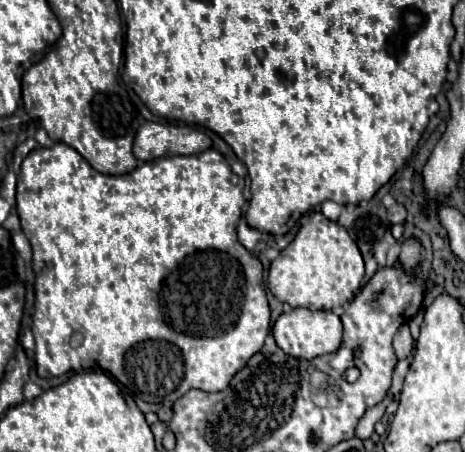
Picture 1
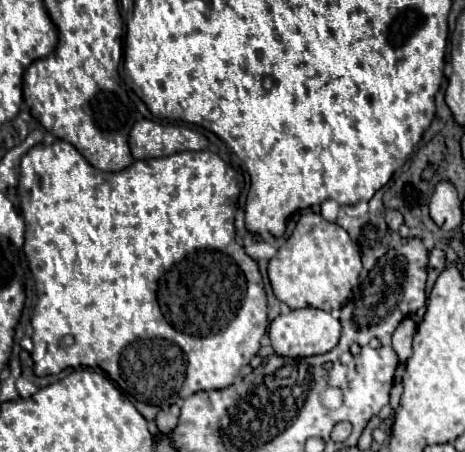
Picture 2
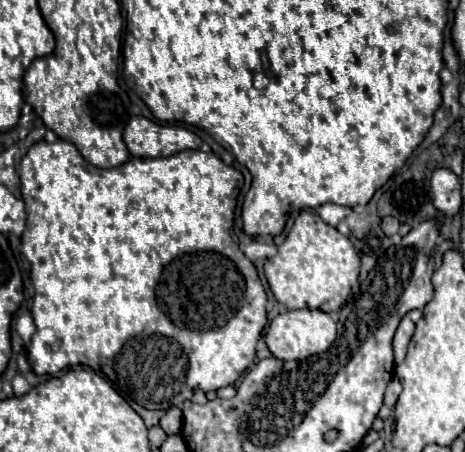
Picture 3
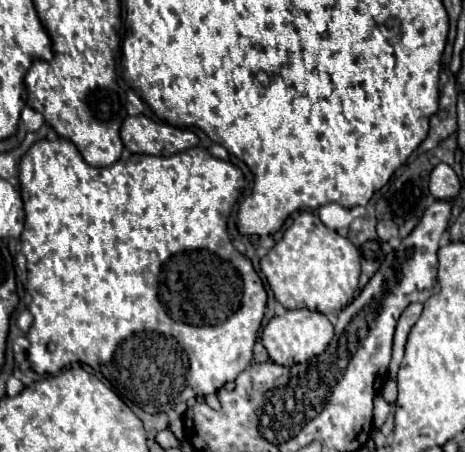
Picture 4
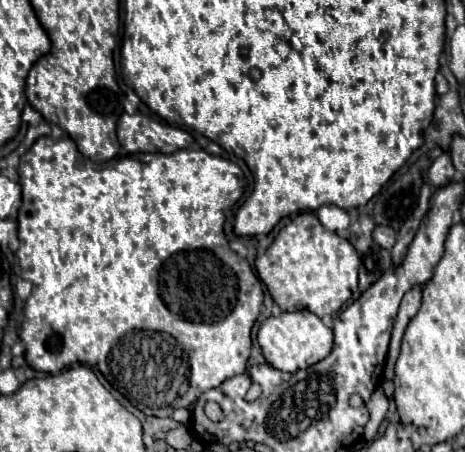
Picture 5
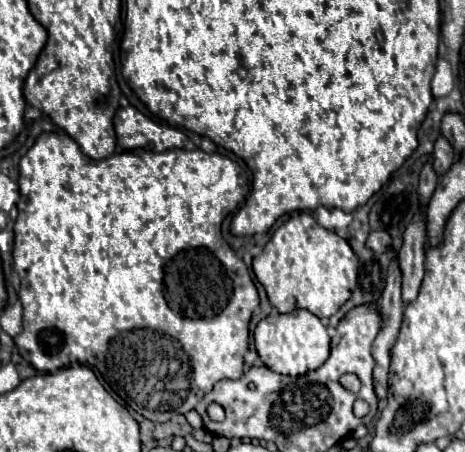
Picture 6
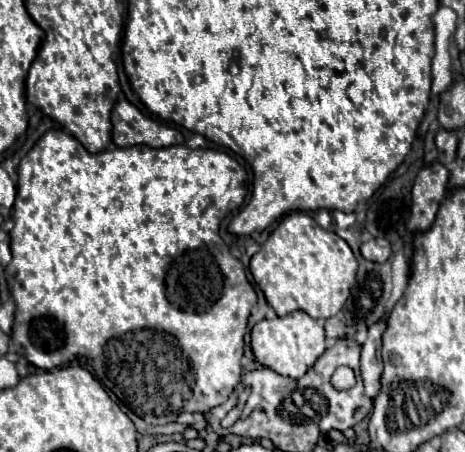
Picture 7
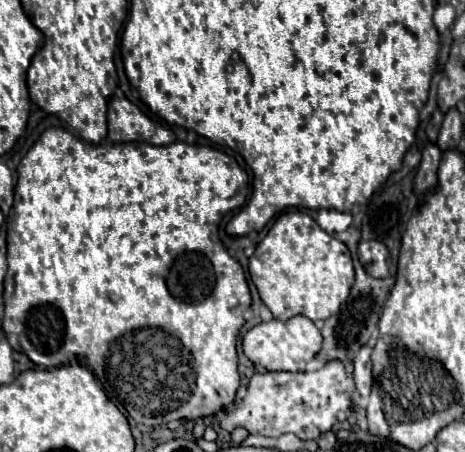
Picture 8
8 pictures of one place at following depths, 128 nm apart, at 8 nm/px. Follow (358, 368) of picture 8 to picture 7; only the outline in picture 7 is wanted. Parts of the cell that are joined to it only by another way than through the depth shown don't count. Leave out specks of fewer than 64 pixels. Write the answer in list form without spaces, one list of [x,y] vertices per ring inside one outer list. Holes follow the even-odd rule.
[[[384,320],[380,324],[374,324],[368,330],[368,338],[362,344],[362,356],[360,356],[360,372],[364,380],[364,394],[368,398],[374,398],[376,392],[380,392],[380,376],[384,362],[380,360],[380,340],[384,332]]]

